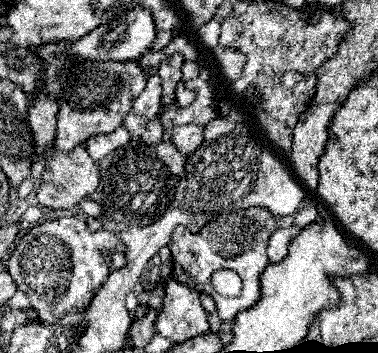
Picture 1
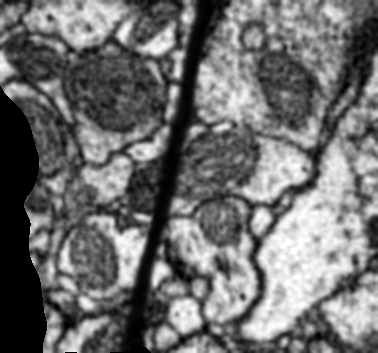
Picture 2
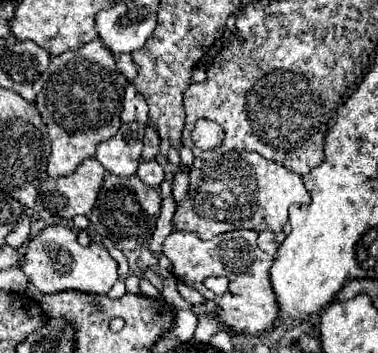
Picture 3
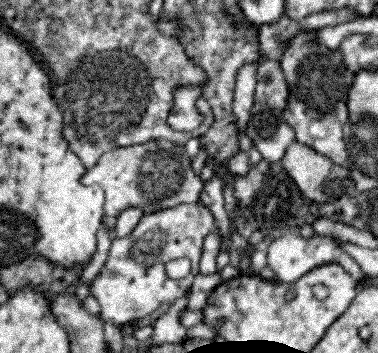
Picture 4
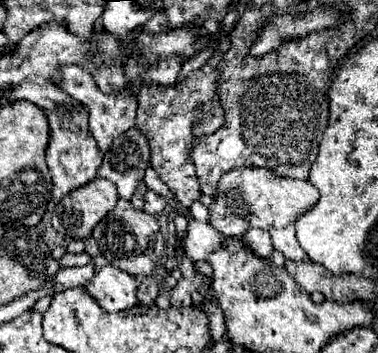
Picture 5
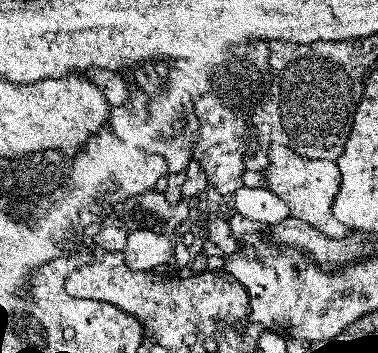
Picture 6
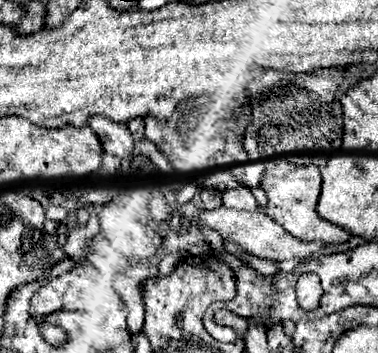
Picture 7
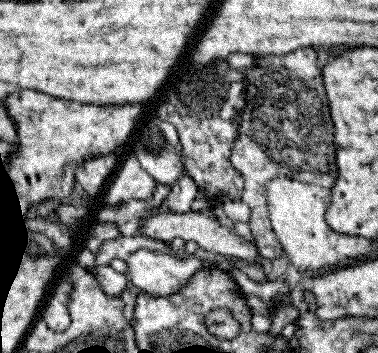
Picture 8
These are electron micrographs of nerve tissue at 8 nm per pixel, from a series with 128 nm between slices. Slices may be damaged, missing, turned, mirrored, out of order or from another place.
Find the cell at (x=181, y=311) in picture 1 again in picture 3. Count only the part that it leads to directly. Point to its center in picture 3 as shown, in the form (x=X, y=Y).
(x=185, y=322)

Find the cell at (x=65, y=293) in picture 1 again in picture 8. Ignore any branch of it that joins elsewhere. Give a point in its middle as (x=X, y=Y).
(x=158, y=275)

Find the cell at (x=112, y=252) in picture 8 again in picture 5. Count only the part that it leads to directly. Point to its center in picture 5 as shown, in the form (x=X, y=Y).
(x=66, y=279)

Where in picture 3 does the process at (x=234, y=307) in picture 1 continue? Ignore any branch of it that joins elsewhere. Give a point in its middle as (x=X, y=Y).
(x=251, y=306)

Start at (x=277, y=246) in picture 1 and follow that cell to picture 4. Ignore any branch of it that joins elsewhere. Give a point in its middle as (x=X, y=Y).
(x=126, y=223)

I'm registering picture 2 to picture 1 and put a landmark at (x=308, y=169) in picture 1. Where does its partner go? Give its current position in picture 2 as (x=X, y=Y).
(x=326, y=146)

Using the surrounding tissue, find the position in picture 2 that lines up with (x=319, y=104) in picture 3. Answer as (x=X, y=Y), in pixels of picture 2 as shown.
(x=324, y=91)

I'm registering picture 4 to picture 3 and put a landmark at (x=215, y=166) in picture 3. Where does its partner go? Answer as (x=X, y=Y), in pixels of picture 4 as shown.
(x=179, y=144)

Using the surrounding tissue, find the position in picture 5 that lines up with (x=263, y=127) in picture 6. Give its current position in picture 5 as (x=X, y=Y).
(x=230, y=159)

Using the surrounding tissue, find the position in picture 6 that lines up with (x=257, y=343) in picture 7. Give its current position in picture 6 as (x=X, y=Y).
(x=279, y=349)

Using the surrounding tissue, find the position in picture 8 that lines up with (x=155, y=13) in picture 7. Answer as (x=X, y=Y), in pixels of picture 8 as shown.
(x=190, y=0)

